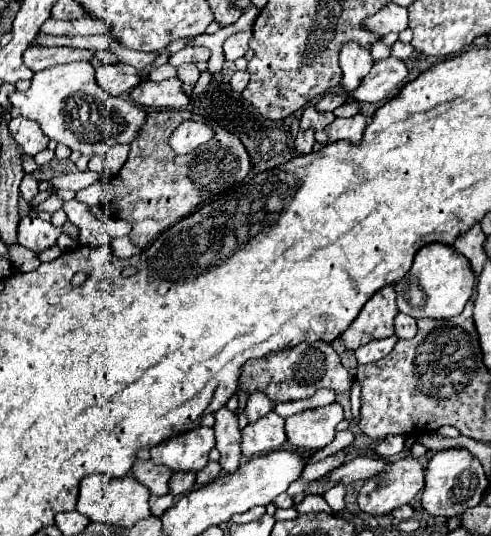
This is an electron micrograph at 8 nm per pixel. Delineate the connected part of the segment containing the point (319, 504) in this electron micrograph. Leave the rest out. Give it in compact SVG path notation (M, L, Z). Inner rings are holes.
M308 495L301 503L294 505L294 507L300 514L326 512L334 516L333 510L327 504L324 497L320 495Z

